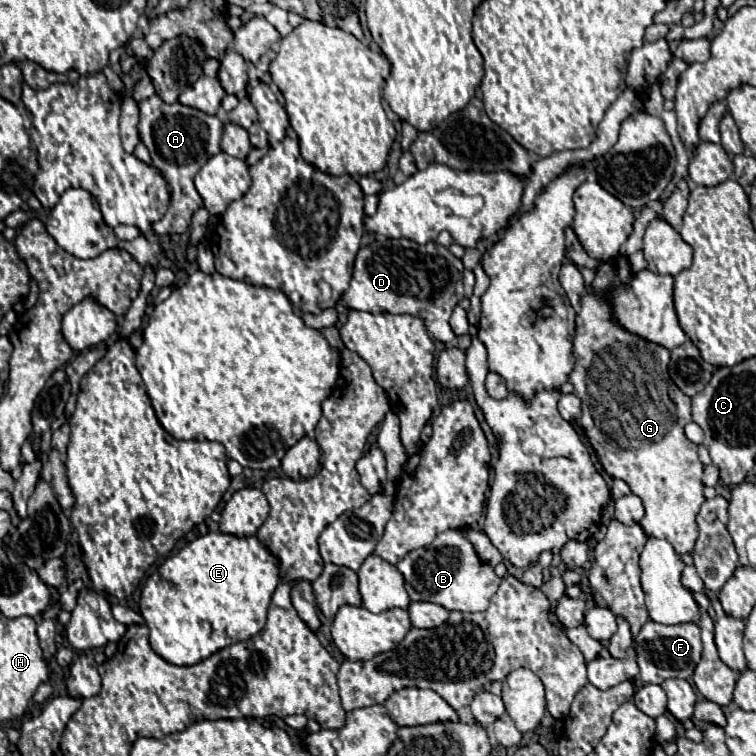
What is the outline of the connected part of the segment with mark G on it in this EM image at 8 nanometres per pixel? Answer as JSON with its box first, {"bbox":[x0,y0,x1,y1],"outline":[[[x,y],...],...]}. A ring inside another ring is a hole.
{"bbox":[573,291,705,553],"outline":[[[587,291],[585,297],[581,299],[581,311],[575,317],[573,357],[575,355],[579,359],[579,363],[575,363],[577,371],[583,375],[587,385],[587,401],[585,395],[581,399],[583,403],[581,425],[591,445],[595,447],[603,469],[611,477],[623,479],[631,487],[631,493],[641,497],[645,505],[645,517],[641,519],[641,525],[645,527],[647,535],[669,541],[677,553],[691,553],[693,543],[697,539],[695,515],[701,503],[705,501],[703,483],[701,483],[703,463],[697,457],[697,445],[691,443],[683,433],[683,427],[691,421],[691,399],[683,395],[679,387],[669,379],[667,373],[669,351],[655,343],[649,343],[649,351],[647,351],[647,341],[619,327],[611,319],[609,303],[597,291]],[[593,353],[601,357],[611,377],[599,377],[599,371],[591,371]]]}

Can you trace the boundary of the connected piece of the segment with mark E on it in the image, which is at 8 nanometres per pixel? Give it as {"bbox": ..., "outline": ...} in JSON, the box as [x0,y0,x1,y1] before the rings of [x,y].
{"bbox":[139,533,277,665],"outline":[[[207,533],[197,537],[179,553],[169,555],[163,565],[149,575],[141,589],[139,611],[149,627],[149,643],[153,651],[173,665],[195,665],[227,645],[251,639],[267,621],[267,607],[277,583],[277,559],[257,537],[235,537],[227,533]]]}

